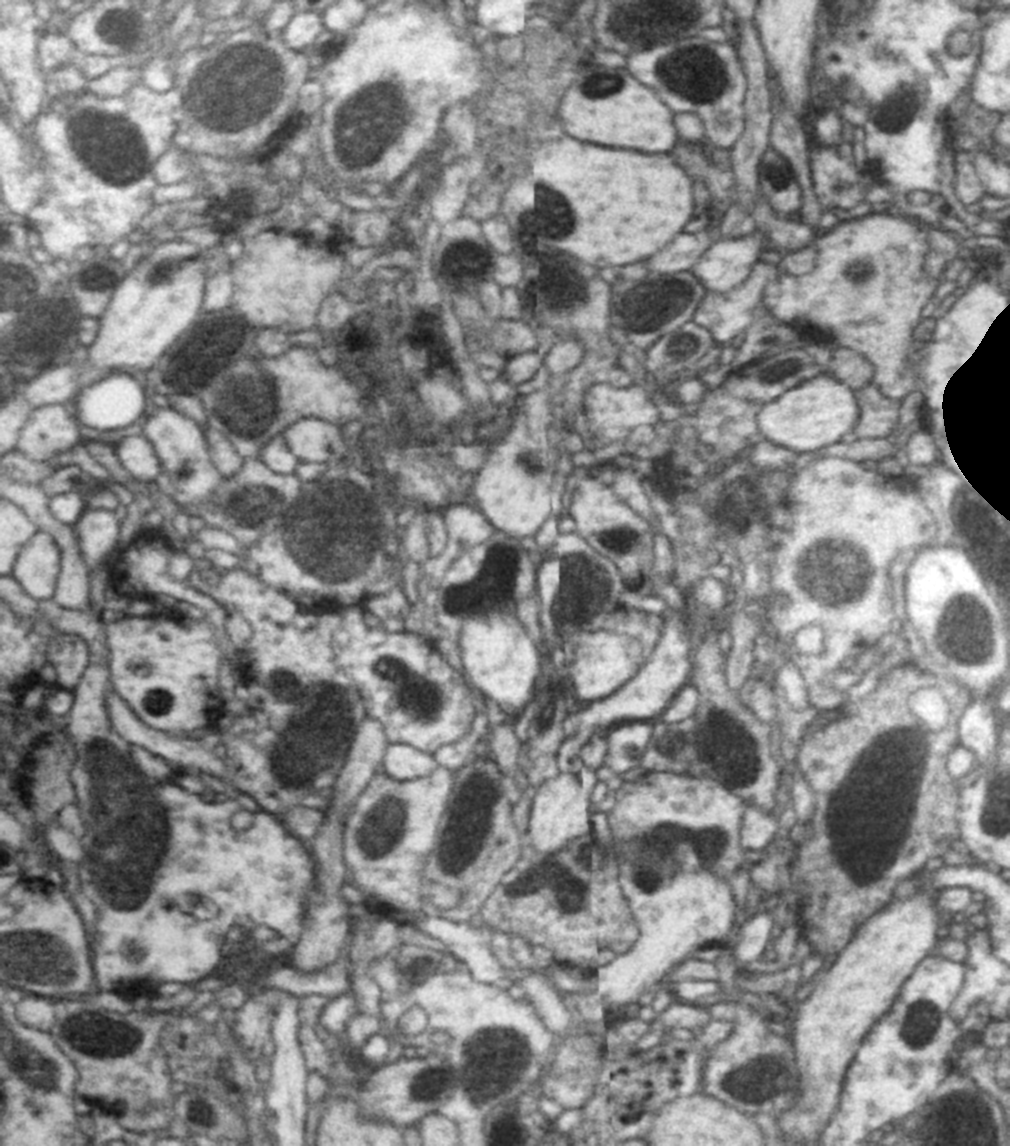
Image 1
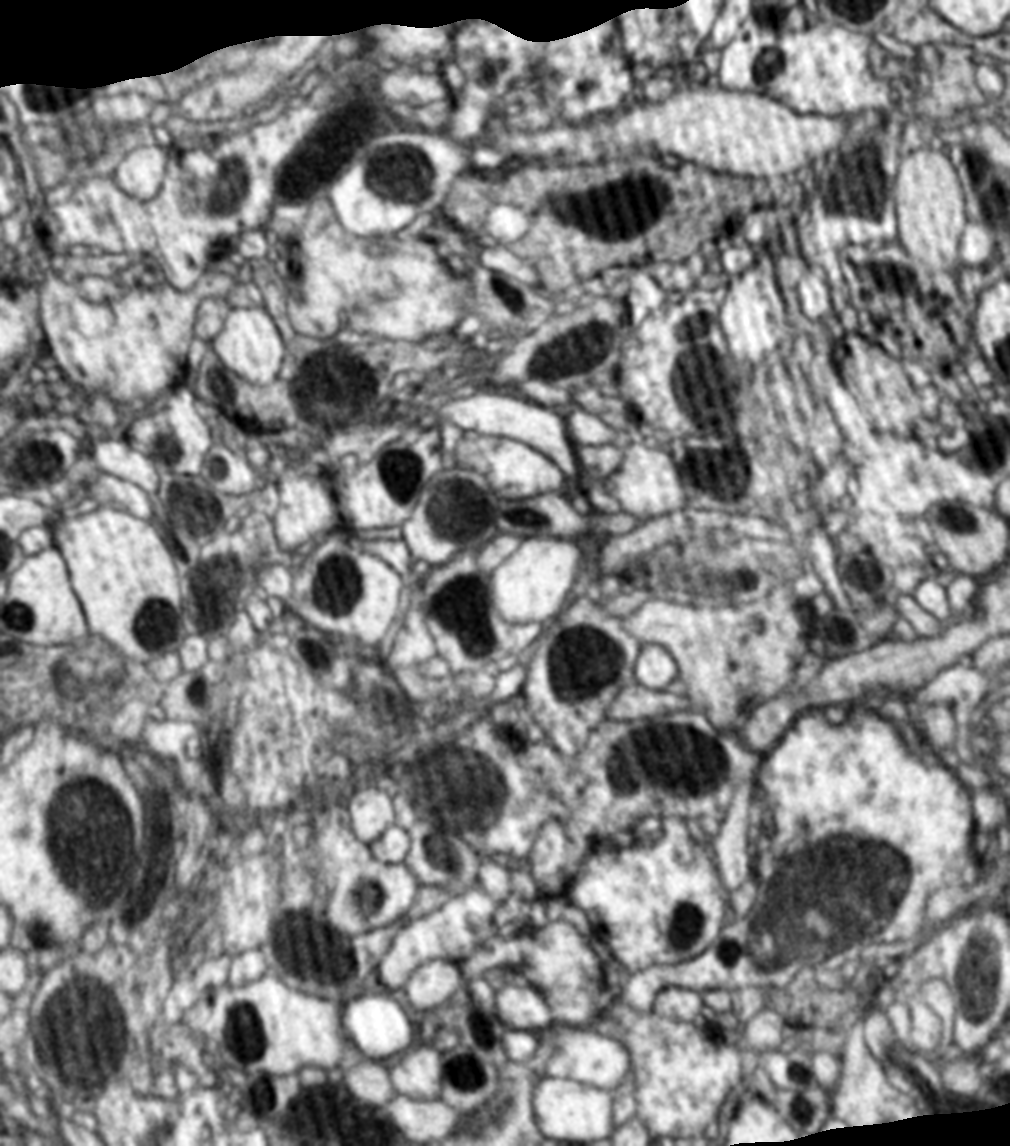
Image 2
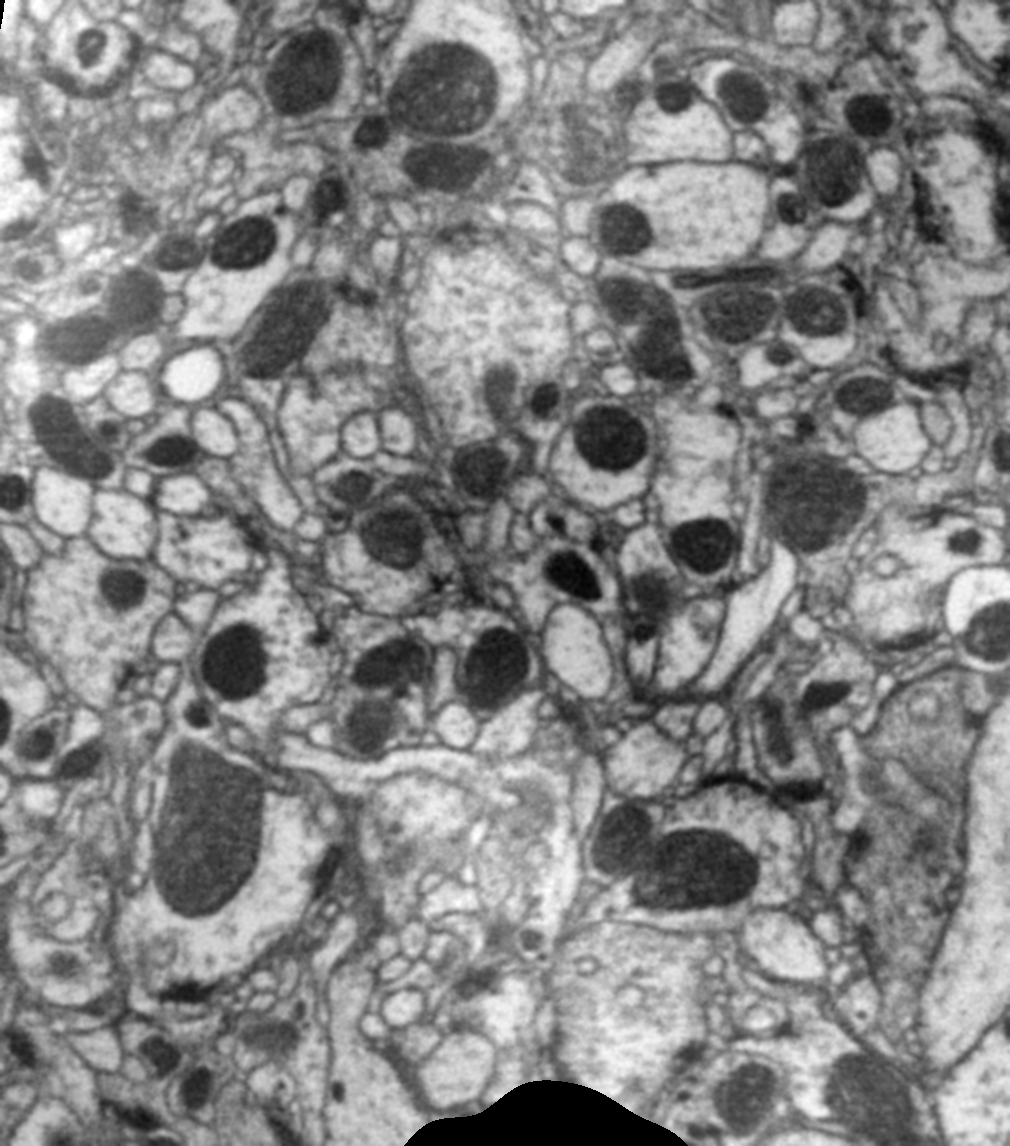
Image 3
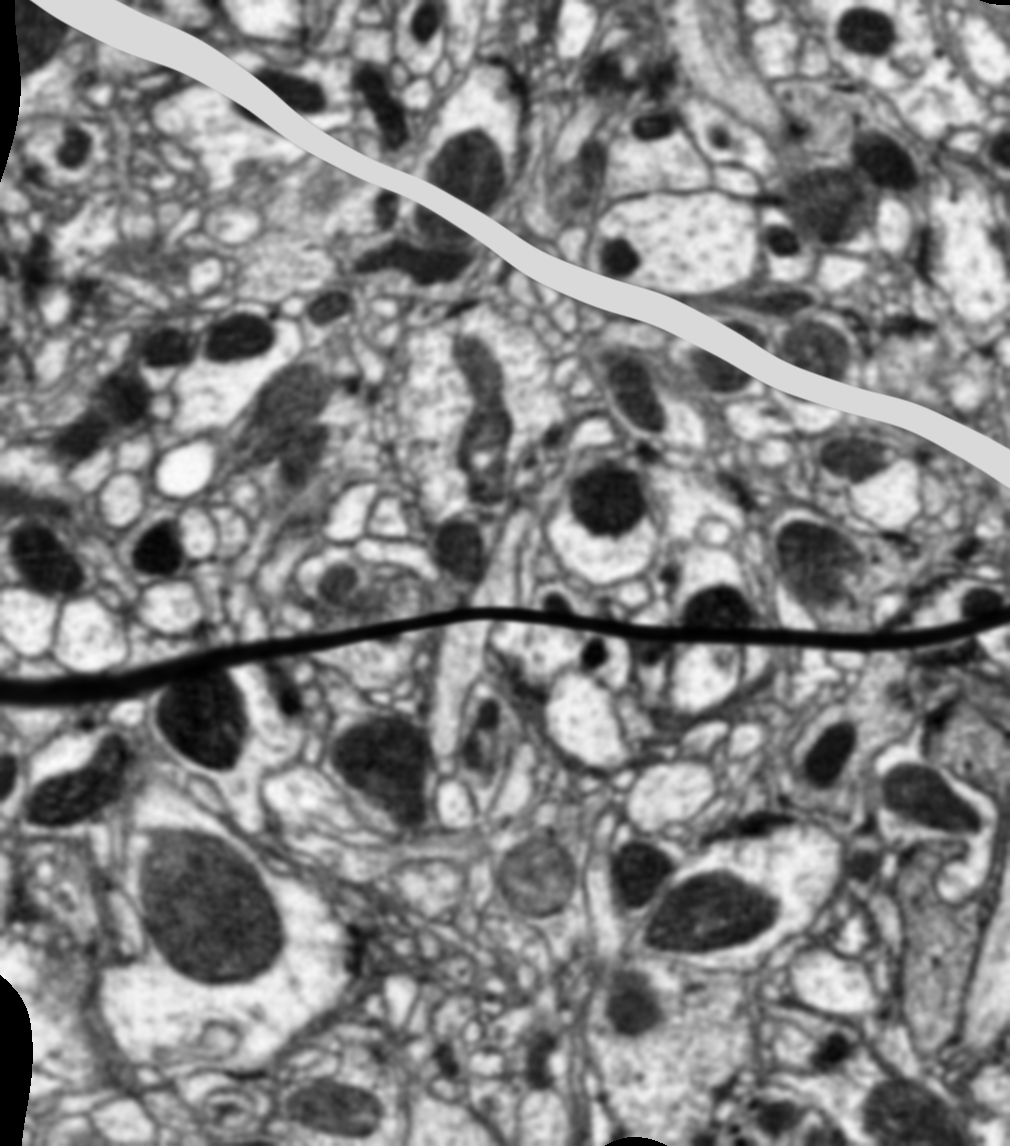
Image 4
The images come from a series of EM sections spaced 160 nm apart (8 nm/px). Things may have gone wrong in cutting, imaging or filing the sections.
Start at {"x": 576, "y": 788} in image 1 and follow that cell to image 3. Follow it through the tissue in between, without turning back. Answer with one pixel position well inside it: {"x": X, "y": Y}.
{"x": 641, "y": 765}

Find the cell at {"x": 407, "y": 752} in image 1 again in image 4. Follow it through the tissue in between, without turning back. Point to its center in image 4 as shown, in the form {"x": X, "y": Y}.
{"x": 455, "y": 810}

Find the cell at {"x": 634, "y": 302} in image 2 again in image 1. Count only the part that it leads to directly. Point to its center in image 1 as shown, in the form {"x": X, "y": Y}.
{"x": 758, "y": 830}

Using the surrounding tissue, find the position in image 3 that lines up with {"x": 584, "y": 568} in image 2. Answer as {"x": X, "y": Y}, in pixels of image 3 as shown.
{"x": 574, "y": 694}

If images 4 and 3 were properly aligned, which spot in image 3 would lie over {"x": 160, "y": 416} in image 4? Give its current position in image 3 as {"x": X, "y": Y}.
{"x": 178, "y": 312}

